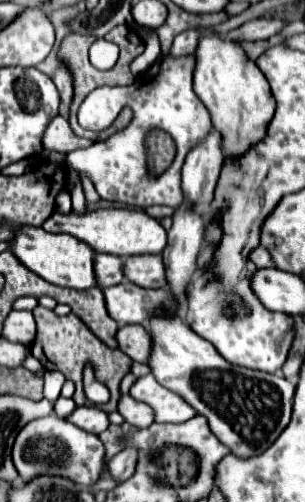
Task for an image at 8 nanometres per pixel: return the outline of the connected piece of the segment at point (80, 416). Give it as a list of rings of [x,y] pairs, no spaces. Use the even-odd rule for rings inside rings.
[[[78,407],[70,417],[68,421],[72,421],[74,425],[78,425],[80,429],[88,431],[88,433],[94,433],[94,435],[100,435],[104,429],[108,429],[110,421],[108,421],[108,415],[98,409],[98,407]]]

